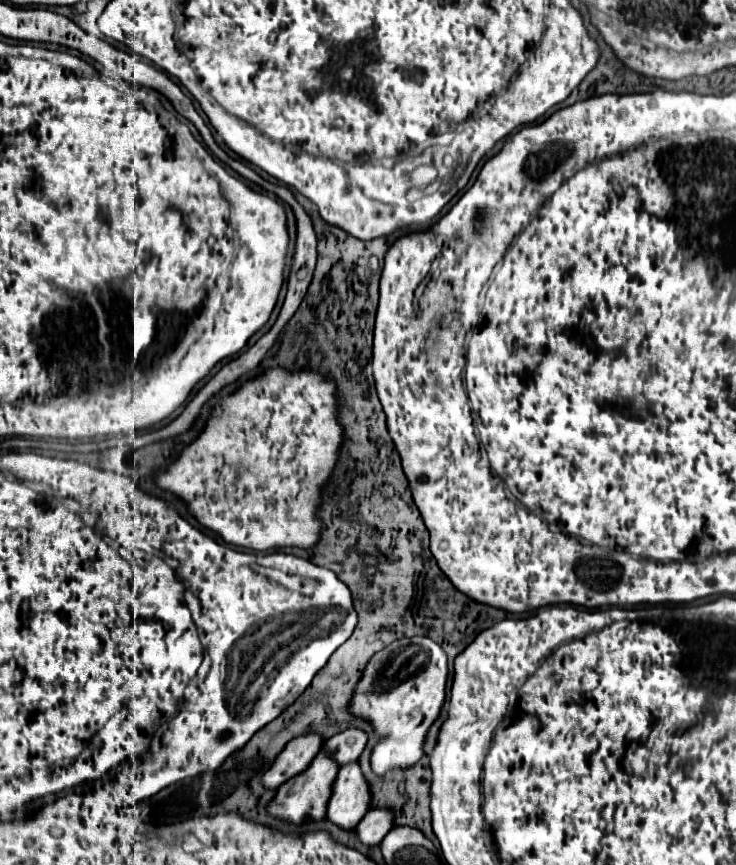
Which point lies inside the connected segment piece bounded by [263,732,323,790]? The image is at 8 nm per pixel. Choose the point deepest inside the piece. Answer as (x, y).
(297, 755)

